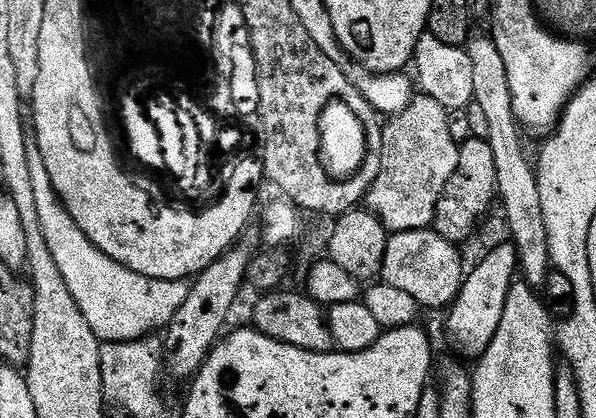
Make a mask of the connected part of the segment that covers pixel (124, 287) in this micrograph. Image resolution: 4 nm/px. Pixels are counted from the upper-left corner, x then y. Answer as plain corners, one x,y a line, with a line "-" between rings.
34,141
26,145
26,161
30,165
30,186
34,188
34,206
38,208
38,225
42,229
42,237
46,237
46,249
50,249
54,257
54,265
58,265
58,273
62,273
62,281
66,281
66,289
70,289
70,297
78,303
78,309
82,317
86,317
86,325
94,329
97,337
106,343
129,343
135,339
151,336
152,331
163,332
169,321
182,309
182,301
186,301
190,286
187,279
175,279
174,281
162,281
161,279
147,279
130,269
126,265
118,265
106,253
102,253
78,229
74,217
62,205
58,193
54,189
54,181
50,181
50,173
46,173
46,161
42,161
42,153

